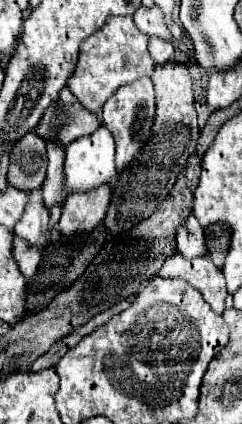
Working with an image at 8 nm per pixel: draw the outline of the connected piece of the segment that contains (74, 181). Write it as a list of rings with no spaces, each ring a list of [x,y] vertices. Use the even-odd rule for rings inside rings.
[[[105,123],[99,125],[99,129],[91,135],[85,135],[85,137],[79,137],[77,141],[69,143],[67,145],[67,151],[65,151],[65,177],[67,177],[67,189],[65,189],[65,195],[61,199],[61,203],[57,203],[51,211],[51,221],[49,221],[49,227],[53,227],[59,217],[61,217],[61,205],[65,201],[65,197],[69,197],[69,193],[75,193],[75,191],[87,191],[87,189],[93,189],[95,185],[103,185],[103,183],[111,183],[115,179],[115,143],[113,143],[113,137],[109,133],[109,129],[105,127]]]

